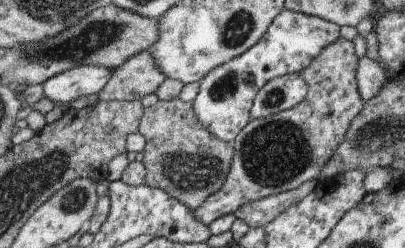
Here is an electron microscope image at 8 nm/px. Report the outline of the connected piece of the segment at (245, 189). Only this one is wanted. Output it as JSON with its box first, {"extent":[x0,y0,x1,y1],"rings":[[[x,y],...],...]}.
{"extent":[194,38,364,225],"rings":[[[339,38],[335,43],[327,45],[319,57],[311,61],[307,69],[301,70],[301,77],[307,82],[307,97],[295,107],[289,108],[281,113],[271,115],[261,119],[250,119],[249,123],[241,129],[233,141],[234,155],[231,162],[229,175],[223,183],[223,187],[207,197],[201,207],[194,209],[195,217],[209,225],[219,217],[227,214],[237,213],[247,203],[265,199],[284,191],[294,190],[301,187],[304,183],[311,180],[317,180],[325,163],[333,157],[337,151],[339,143],[345,139],[353,119],[361,113],[364,101],[357,89],[357,68],[359,60],[355,53],[355,46],[352,41],[345,38]]]}

